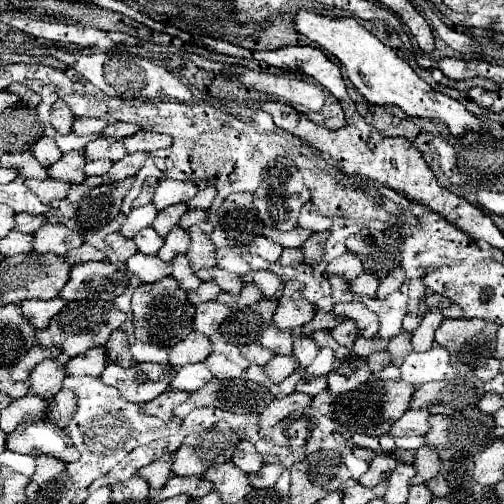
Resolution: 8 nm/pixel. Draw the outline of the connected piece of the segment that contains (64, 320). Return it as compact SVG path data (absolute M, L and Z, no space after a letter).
M85 298L85 300L73 300L67 302L67 306L51 320L51 324L45 330L37 332L37 342L41 346L57 346L67 354L69 358L83 354L89 348L105 346L109 340L109 334L127 320L127 314L115 306L113 300L97 300L97 298Z

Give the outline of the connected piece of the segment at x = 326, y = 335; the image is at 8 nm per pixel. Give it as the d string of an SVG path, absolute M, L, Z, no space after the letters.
M319 330L319 332L313 332L313 340L319 344L319 346L331 346L333 350L339 348L339 344L335 342L335 338L331 336L331 332L325 332L325 330Z

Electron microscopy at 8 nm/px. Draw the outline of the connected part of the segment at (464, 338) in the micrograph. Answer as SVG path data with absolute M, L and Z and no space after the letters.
M481 318L443 320L435 332L435 340L449 348L453 366L459 372L471 372L493 356L497 324Z

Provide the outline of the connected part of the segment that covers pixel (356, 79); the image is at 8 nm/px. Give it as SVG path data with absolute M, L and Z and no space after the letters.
M299 10L293 20L293 28L315 42L319 48L331 52L341 60L347 70L351 84L371 102L371 104L395 104L403 108L409 116L441 118L453 136L465 134L465 130L479 130L481 122L477 116L465 110L457 100L433 90L423 78L419 78L413 68L401 60L389 46L379 42L357 18L329 18L311 10Z

